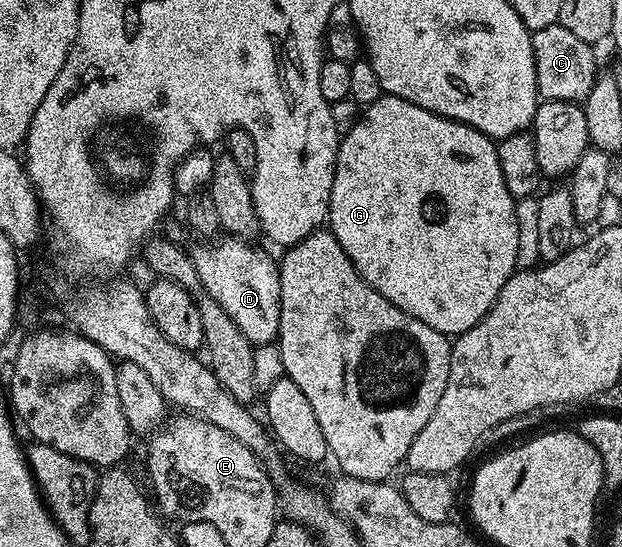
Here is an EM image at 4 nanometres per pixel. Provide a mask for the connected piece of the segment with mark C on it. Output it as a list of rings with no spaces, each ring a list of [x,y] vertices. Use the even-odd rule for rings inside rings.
[[[558,22],[547,25],[547,29],[532,32],[532,37],[538,96],[542,100],[561,99],[563,102],[578,104],[584,101],[587,93],[591,93],[591,85],[599,74],[591,44],[579,41],[575,33],[563,29]]]

